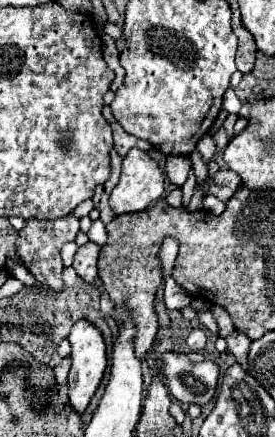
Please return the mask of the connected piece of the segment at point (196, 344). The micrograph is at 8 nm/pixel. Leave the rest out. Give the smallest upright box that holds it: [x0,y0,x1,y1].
[186,329,206,351]

